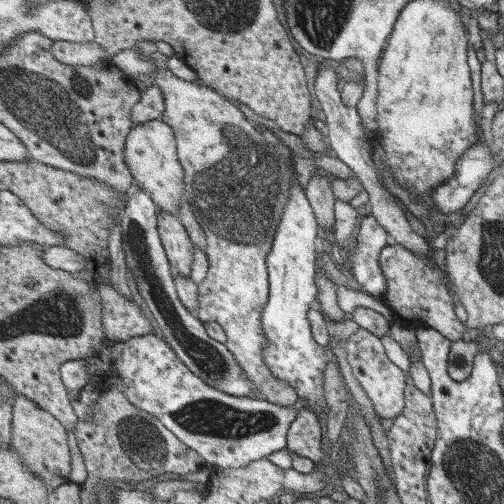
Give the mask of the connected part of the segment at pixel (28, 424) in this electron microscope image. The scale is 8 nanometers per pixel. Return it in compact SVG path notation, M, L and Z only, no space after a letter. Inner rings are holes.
M21 393L15 396L12 403L12 435L9 444L31 472L38 477L42 476L45 488L51 491L69 481L70 450L64 426L52 414L39 408Z

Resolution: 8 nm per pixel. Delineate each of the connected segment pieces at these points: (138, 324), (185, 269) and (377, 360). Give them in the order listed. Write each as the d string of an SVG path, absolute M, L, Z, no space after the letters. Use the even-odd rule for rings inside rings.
M100 282L97 294L101 302L100 321L107 341L123 341L153 332L139 307L109 283Z
M159 211L158 227L164 252L171 261L178 276L189 277L193 246L178 217Z
M364 328L358 329L346 340L346 358L355 380L360 382L363 392L371 401L374 411L381 419L393 419L404 410L406 402L405 375L395 364L391 364L383 352L379 338Z

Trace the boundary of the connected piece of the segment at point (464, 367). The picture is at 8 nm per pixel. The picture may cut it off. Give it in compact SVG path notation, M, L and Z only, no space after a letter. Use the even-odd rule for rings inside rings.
M472 340L451 341L449 355L447 355L446 368L447 374L451 380L461 382L465 380L472 369L473 357L477 355L480 346Z

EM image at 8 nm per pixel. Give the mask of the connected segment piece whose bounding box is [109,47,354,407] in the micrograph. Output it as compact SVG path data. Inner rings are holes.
M135 47L120 50L109 60L125 72L125 75L153 76L153 86L157 86L164 96L164 112L161 113L160 120L172 125L173 132L176 132L177 157L180 158L180 164L184 165L186 172L185 192L182 198L191 206L193 217L206 236L204 253L208 261L208 274L197 284L197 316L200 316L202 323L217 322L224 330L226 335L224 345L239 363L250 384L254 386L257 397L272 401L273 404L280 404L282 407L292 406L298 398L296 389L285 384L285 381L275 378L263 364L261 357L263 348L267 347L267 337L260 327L260 312L268 297L265 257L271 248L277 225L280 224L281 212L284 211L292 180L303 188L317 168L329 178L340 178L344 181L354 176L353 171L337 157L317 158L312 154L302 157L293 154L287 163L287 158L277 154L271 146L270 143L278 139L268 129L261 132L261 129L257 129L253 122L249 122L244 114L221 94L193 81L181 80L171 73L159 58L154 65L143 61L139 58L139 52Z

